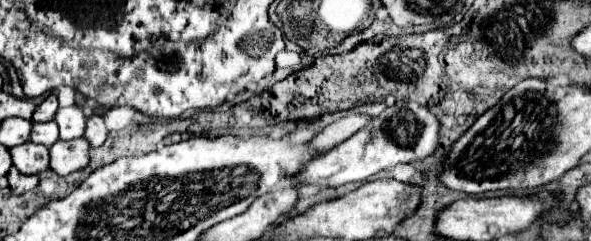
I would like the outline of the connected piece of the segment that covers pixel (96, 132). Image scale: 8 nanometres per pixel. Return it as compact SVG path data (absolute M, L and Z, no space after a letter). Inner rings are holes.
M91 115L87 119L87 129L85 129L85 137L91 143L91 147L99 147L105 143L109 135L109 129L105 127L105 121L101 115Z

